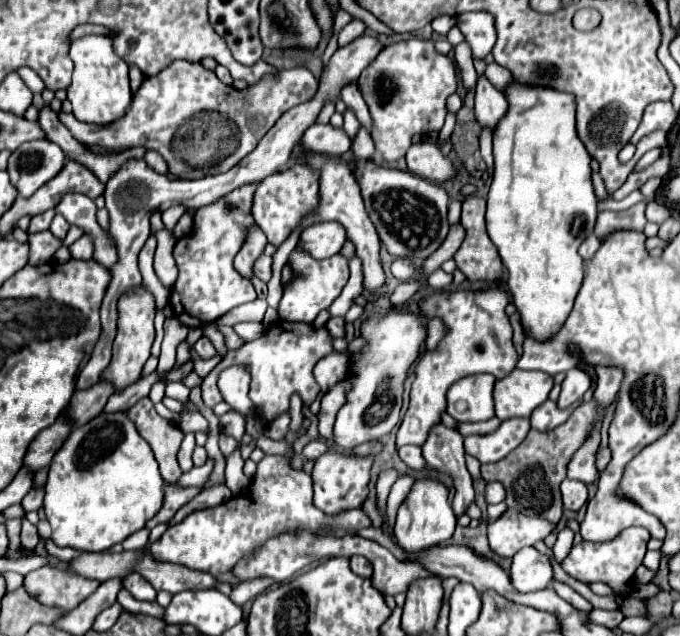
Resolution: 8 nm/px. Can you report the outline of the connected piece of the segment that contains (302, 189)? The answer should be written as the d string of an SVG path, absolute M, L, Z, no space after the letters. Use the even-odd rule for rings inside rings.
M289 167L287 171L269 175L263 179L263 183L257 185L257 191L253 195L253 209L251 215L255 223L261 227L261 231L267 235L267 241L275 239L275 231L289 231L299 225L299 219L309 211L309 207L315 207L315 197L319 183L315 183L315 171L307 167Z

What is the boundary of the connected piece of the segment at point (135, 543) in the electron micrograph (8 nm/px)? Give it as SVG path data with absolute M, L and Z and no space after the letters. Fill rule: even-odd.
M143 528L129 536L123 542L114 545L111 549L103 551L103 553L120 553L121 551L141 549L148 543L148 536L149 530Z

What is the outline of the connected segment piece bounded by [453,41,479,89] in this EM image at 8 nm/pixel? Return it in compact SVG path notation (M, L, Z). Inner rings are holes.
M463 41L459 43L455 49L455 63L459 67L459 73L461 73L461 81L465 85L465 89L473 87L475 81L477 81L477 71L475 71L475 65L473 65L473 57L471 57L471 47Z

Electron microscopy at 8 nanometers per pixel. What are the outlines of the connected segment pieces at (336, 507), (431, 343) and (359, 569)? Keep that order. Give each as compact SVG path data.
M335 445L329 447L319 459L315 459L311 479L313 479L313 503L325 515L339 515L347 509L361 507L367 493L369 493L369 475L371 475L371 457L357 459L351 457L347 451L337 449Z
M431 319L431 321L429 321L429 327L427 327L427 341L425 341L425 347L427 347L427 349L435 347L437 341L439 341L439 337L443 337L445 333L447 333L447 331L445 331L443 323L441 323L439 319Z
M359 555L351 557L351 569L353 569L353 573L357 573L361 577L371 577L371 573L373 573L371 563L365 557L359 557Z

